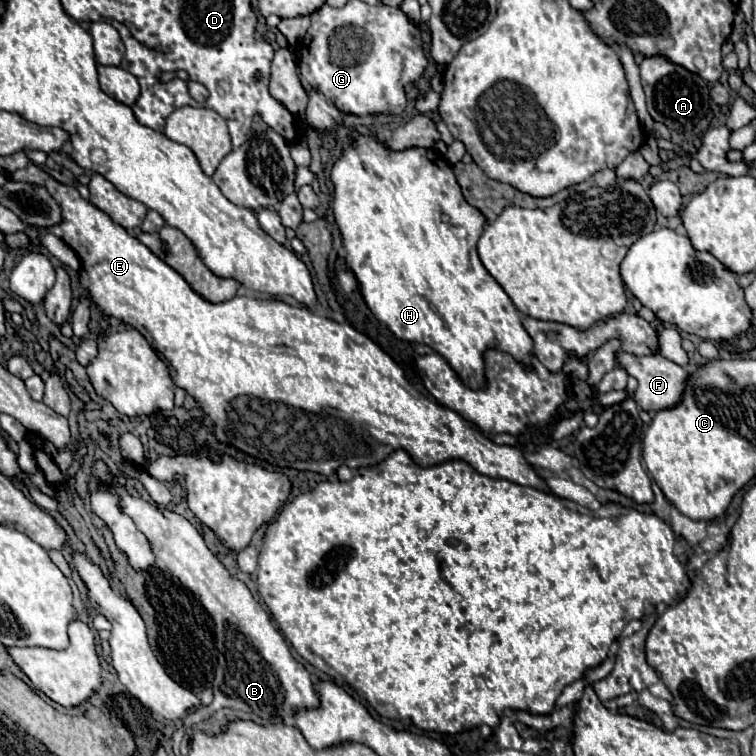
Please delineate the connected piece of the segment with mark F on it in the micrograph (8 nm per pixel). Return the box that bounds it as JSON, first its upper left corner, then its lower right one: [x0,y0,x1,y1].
[618,354,688,412]

